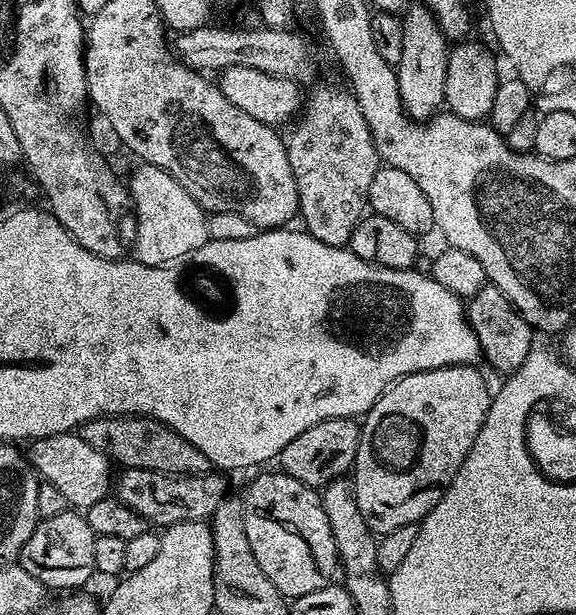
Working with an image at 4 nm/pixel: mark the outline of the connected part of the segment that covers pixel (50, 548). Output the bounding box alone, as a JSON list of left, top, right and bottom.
[17,509,96,589]

